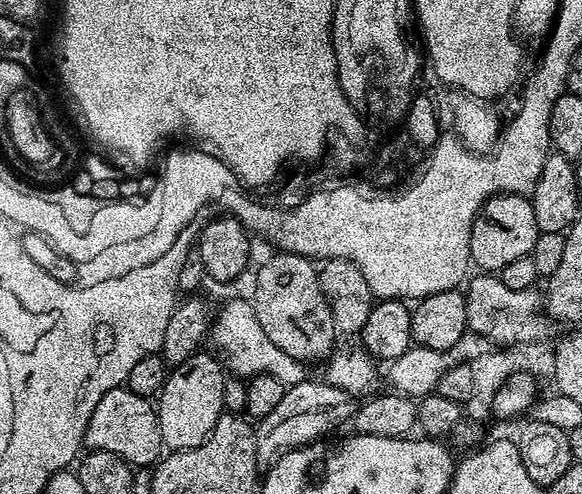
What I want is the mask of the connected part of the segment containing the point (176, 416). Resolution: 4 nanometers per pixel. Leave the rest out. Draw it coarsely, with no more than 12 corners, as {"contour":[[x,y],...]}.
{"contour":[[211,352],[169,372],[156,418],[169,450],[193,449],[226,411]]}

